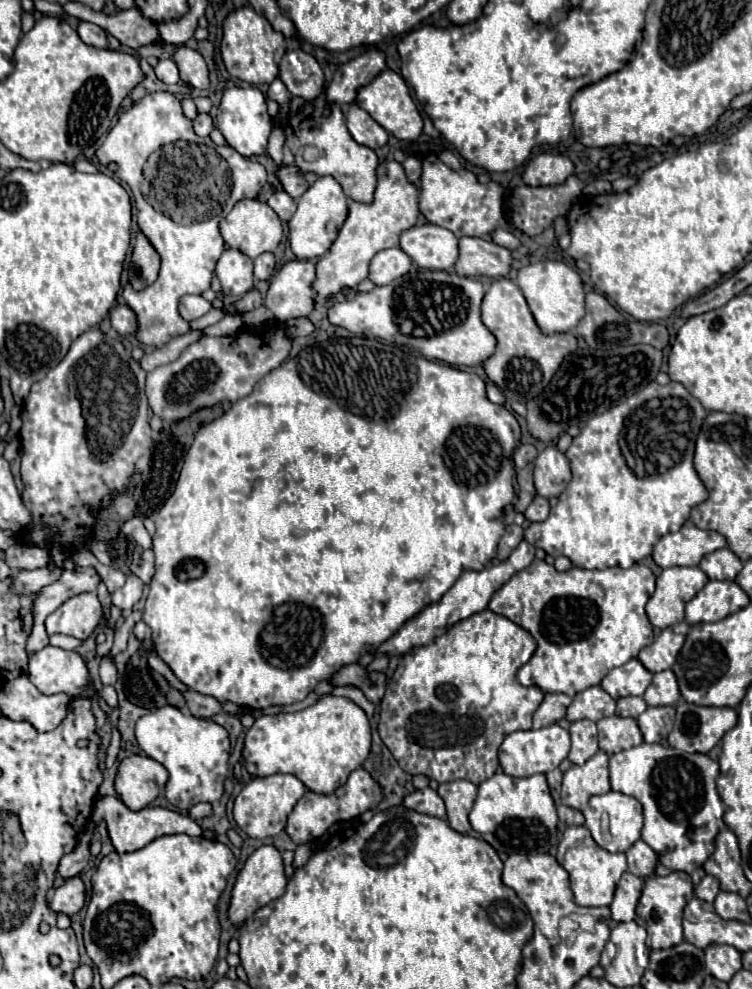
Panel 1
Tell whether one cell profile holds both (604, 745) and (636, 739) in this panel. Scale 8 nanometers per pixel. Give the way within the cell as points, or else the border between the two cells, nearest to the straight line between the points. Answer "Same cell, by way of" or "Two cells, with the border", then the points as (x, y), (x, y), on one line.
Same cell, by way of (615, 742), (617, 731), (635, 732)

